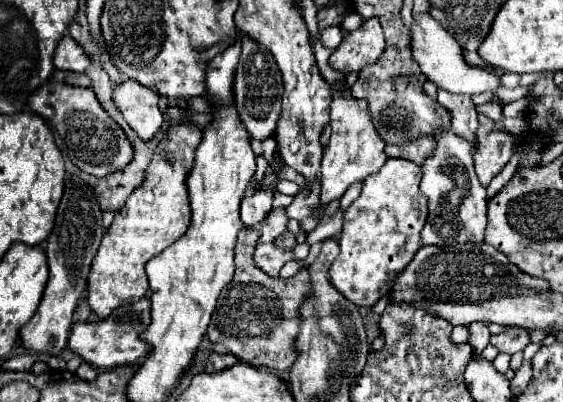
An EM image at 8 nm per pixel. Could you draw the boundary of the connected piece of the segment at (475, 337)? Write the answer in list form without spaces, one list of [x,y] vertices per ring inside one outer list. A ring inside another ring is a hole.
[[[468,324],[468,344],[472,346],[474,354],[480,354],[488,342],[490,342],[490,332],[488,332],[488,326],[486,324]]]

